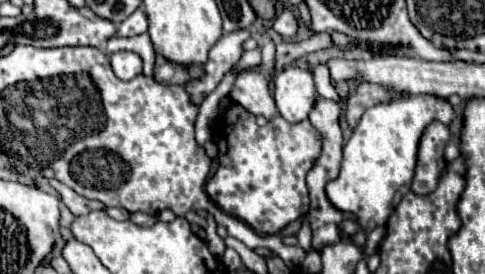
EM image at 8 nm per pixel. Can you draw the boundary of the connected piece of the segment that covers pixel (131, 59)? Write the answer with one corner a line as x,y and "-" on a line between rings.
117,52
111,56
111,66
121,80
131,80
141,72
143,62
135,52

